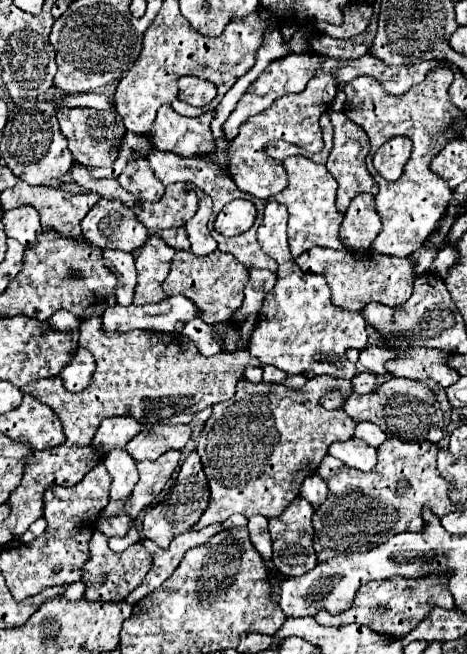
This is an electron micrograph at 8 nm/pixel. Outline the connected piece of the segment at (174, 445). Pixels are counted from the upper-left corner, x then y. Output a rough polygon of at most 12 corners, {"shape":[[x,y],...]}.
{"shape":[[158,424],[126,444],[138,462],[156,460],[168,450],[182,450],[192,428]]}

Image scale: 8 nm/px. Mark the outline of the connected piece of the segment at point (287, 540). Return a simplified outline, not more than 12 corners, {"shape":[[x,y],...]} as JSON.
{"shape":[[298,496],[270,518],[272,562],[282,576],[318,564],[314,506]]}

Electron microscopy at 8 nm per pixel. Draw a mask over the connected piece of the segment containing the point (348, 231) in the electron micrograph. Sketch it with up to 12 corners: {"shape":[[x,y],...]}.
{"shape":[[358,194],[338,232],[348,250],[370,248],[380,218],[374,196]]}

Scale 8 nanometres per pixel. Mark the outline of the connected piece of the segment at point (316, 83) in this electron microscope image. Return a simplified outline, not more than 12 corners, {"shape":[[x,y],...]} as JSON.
{"shape":[[316,70],[304,92],[274,100],[230,142],[242,192],[270,198],[288,185],[266,142],[324,148],[318,118],[338,82]]}

